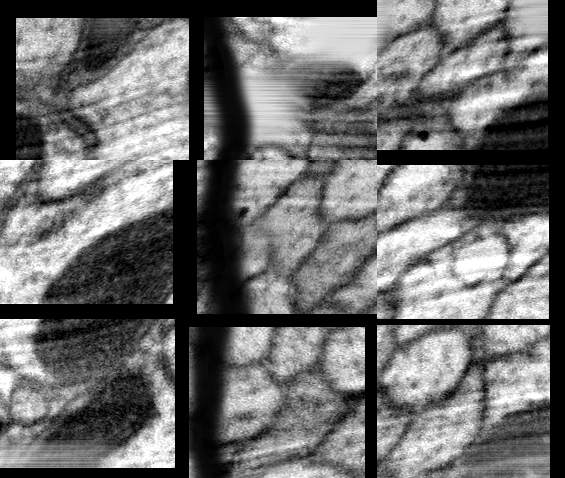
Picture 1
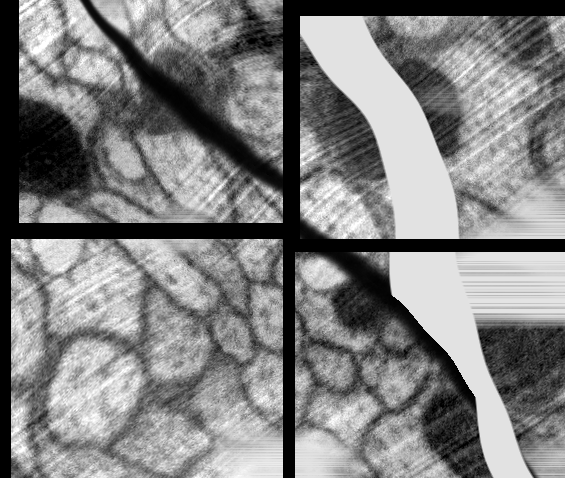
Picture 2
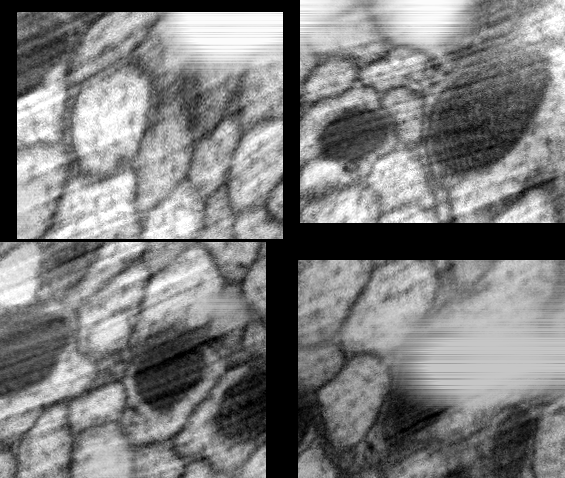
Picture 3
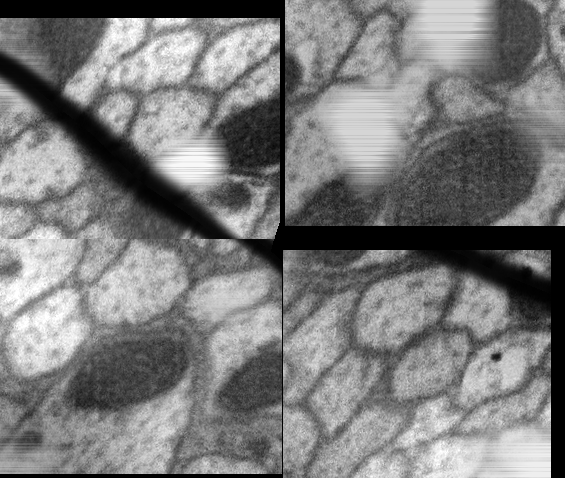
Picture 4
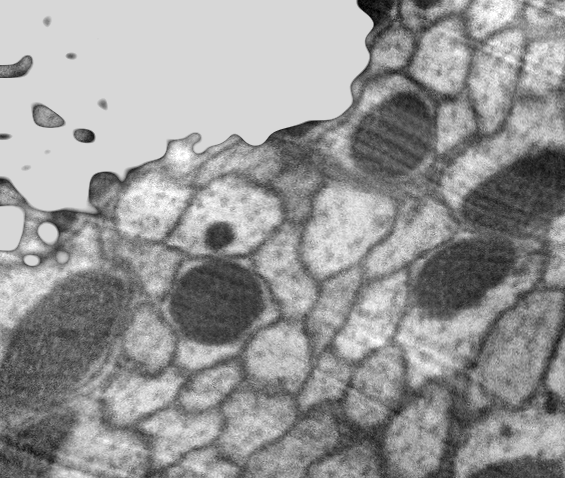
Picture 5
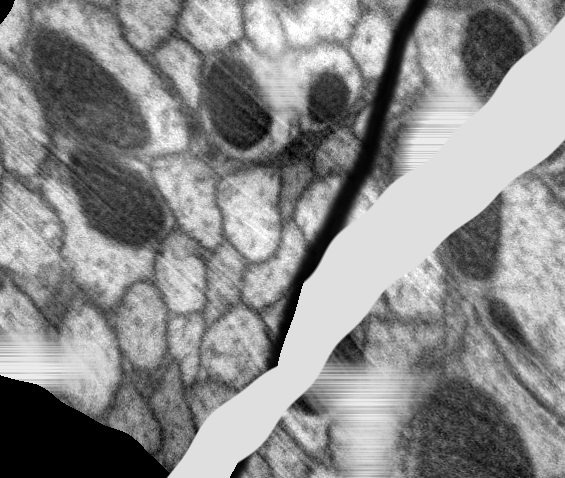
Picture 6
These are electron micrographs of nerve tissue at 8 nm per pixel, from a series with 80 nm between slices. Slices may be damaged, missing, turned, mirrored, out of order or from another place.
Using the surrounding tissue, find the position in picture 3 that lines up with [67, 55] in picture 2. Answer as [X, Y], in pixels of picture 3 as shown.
[62, 432]

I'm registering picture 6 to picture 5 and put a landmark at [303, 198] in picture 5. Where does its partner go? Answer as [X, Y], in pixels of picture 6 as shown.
[284, 181]

